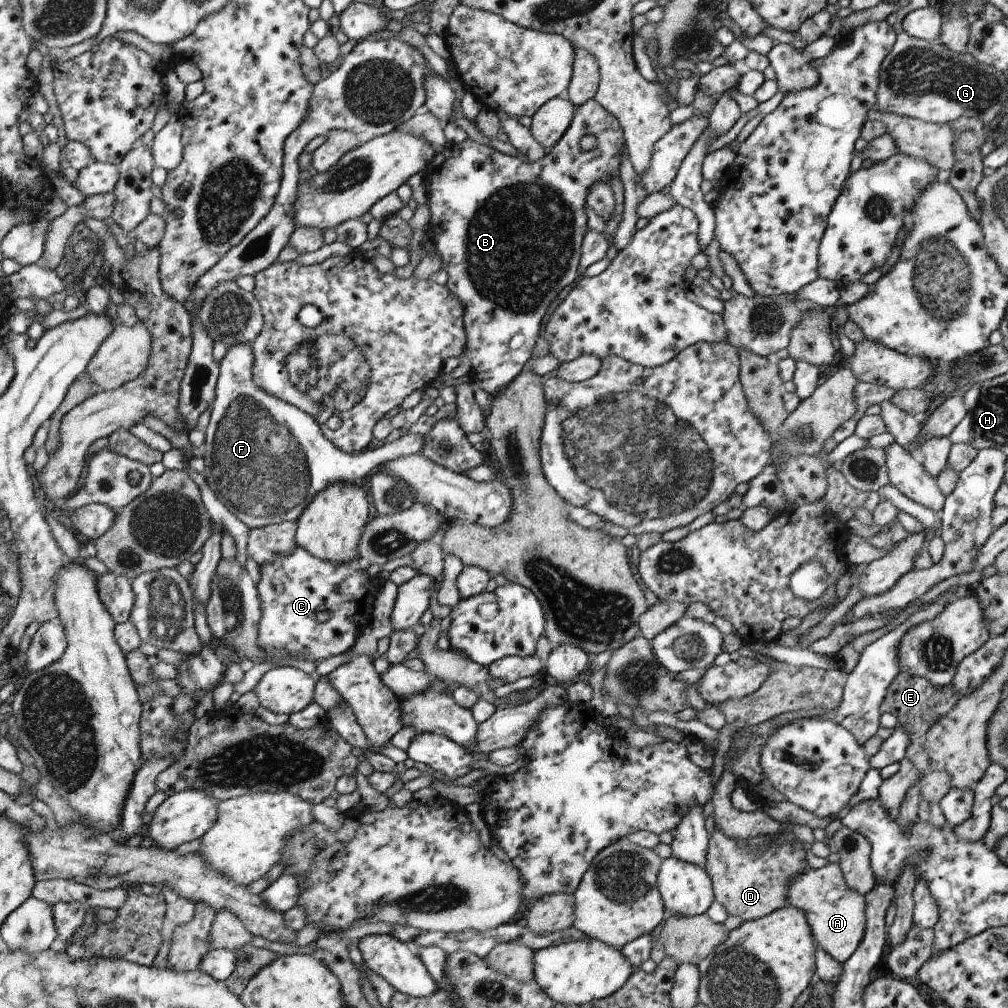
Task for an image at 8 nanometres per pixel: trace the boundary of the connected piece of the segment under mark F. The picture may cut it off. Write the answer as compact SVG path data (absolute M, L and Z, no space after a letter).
M240 343L232 345L227 348L225 356L219 361L219 377L217 380L217 385L215 388L215 399L213 400L210 421L208 427L205 431L205 441L204 441L204 452L206 452L203 457L205 460L205 468L202 472L208 486L214 490L214 494L217 496L220 502L224 503L224 506L238 518L249 526L250 529L255 529L256 527L265 527L266 525L273 525L276 523L281 523L284 521L297 521L302 511L311 504L312 500L316 498L320 492L328 488L333 482L342 481L343 483L356 483L366 481L372 472L376 469L380 469L382 465L388 461L393 461L394 459L400 457L407 457L408 455L417 455L422 452L423 444L425 443L425 435L407 433L403 435L399 440L395 440L392 443L379 445L375 444L372 447L366 448L364 451L360 451L360 454L356 456L351 456L350 453L340 450L339 447L327 439L323 435L323 429L316 422L312 415L307 412L296 408L293 404L282 400L281 398L272 396L268 394L267 391L260 387L254 379L254 366L255 366L255 353L254 347L251 343Z

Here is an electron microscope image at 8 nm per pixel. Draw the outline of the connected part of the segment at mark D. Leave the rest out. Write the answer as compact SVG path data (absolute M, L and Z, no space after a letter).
M715 828L715 832L709 837L709 850L706 855L706 866L705 871L708 873L708 876L710 877L710 880L713 884L713 891L715 894L715 899L724 906L727 910L728 916L732 914L732 916L738 916L738 918L742 918L743 921L751 921L751 920L758 920L760 917L766 916L767 914L770 914L773 910L781 909L784 906L788 905L787 902L787 886L789 885L789 882L798 874L802 873L804 869L808 868L806 862L806 856L805 851L803 849L802 844L780 844L778 842L777 838L777 844L770 845L770 849L767 850L767 852L764 852L764 854L759 854L756 851L747 850L746 849L746 839L742 840L736 840L728 838L725 834L722 834L722 831L719 831Z

